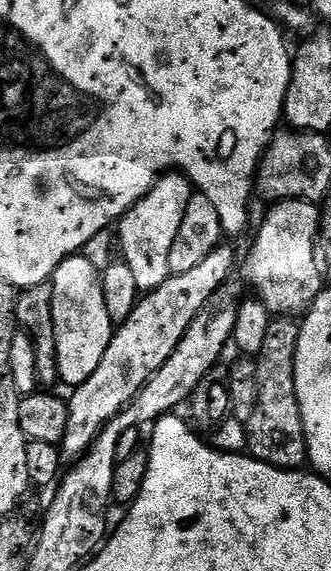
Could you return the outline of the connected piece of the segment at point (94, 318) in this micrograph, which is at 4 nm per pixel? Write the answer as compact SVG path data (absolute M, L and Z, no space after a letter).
M86 255L66 257L60 267L56 267L52 284L52 319L56 331L56 355L58 356L58 376L61 384L69 387L83 385L100 367L104 351L114 338L116 326L108 319L108 307L104 307L104 287L99 266L94 266Z

